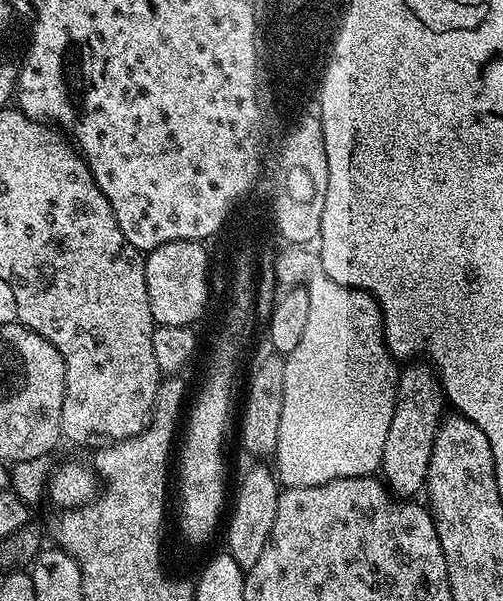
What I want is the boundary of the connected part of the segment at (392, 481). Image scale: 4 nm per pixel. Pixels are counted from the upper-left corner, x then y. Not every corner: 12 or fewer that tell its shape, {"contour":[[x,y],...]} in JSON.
{"contour":[[404,365],[381,476],[424,491],[445,397],[436,369]]}

